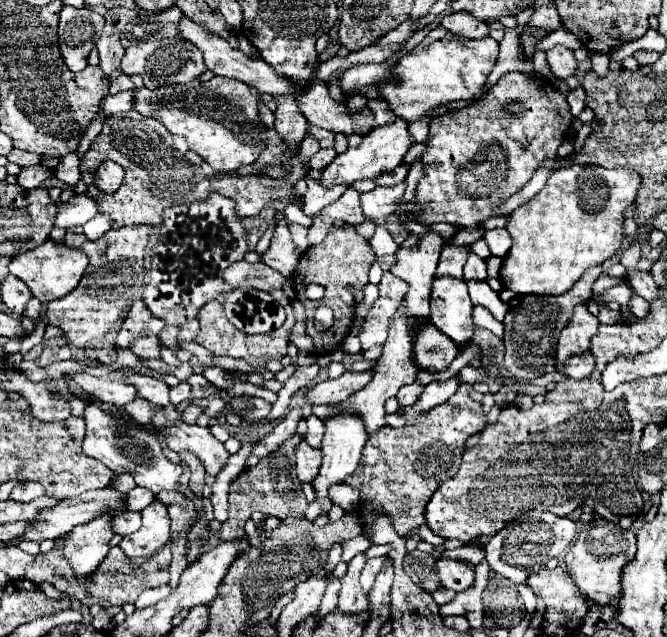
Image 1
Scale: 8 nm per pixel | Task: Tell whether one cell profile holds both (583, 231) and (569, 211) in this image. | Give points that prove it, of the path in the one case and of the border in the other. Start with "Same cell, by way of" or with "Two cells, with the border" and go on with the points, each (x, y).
Same cell, by way of (577, 221)

